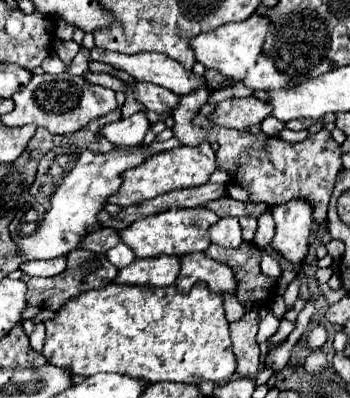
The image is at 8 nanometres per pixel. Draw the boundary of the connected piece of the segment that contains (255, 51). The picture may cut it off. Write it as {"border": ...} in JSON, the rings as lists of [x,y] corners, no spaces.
{"border":[[[249,16],[243,22],[237,24],[223,24],[213,32],[205,32],[195,36],[195,40],[191,40],[191,48],[195,52],[195,60],[201,62],[205,68],[215,68],[219,70],[223,76],[231,78],[231,80],[243,80],[245,72],[255,64],[257,56],[261,54],[267,30],[271,26],[271,20],[265,16]]]}

